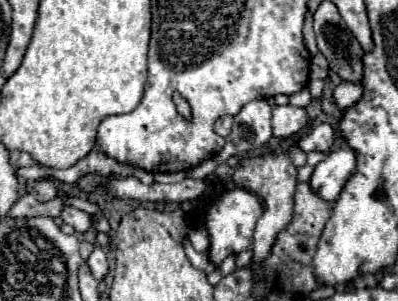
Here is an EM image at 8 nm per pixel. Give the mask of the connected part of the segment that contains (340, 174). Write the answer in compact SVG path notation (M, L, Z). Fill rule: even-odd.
M348 146L330 152L328 158L322 160L312 172L310 186L314 192L318 192L324 200L336 202L348 178L356 172L356 156L358 154Z

